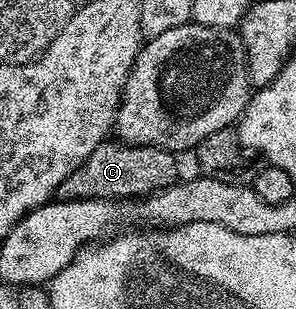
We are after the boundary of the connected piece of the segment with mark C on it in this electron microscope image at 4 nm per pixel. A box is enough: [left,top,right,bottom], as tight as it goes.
[55,138,178,201]

